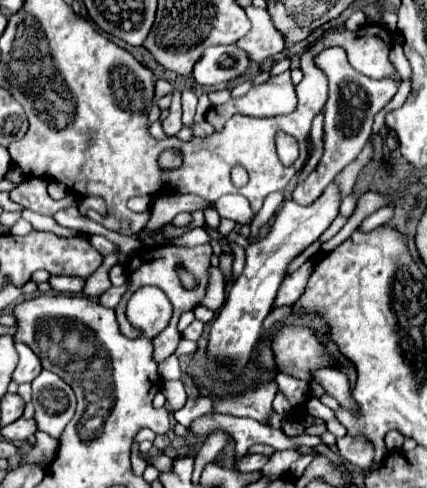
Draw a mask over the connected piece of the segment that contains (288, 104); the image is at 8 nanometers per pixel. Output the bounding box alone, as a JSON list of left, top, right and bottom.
[206,71,296,131]

